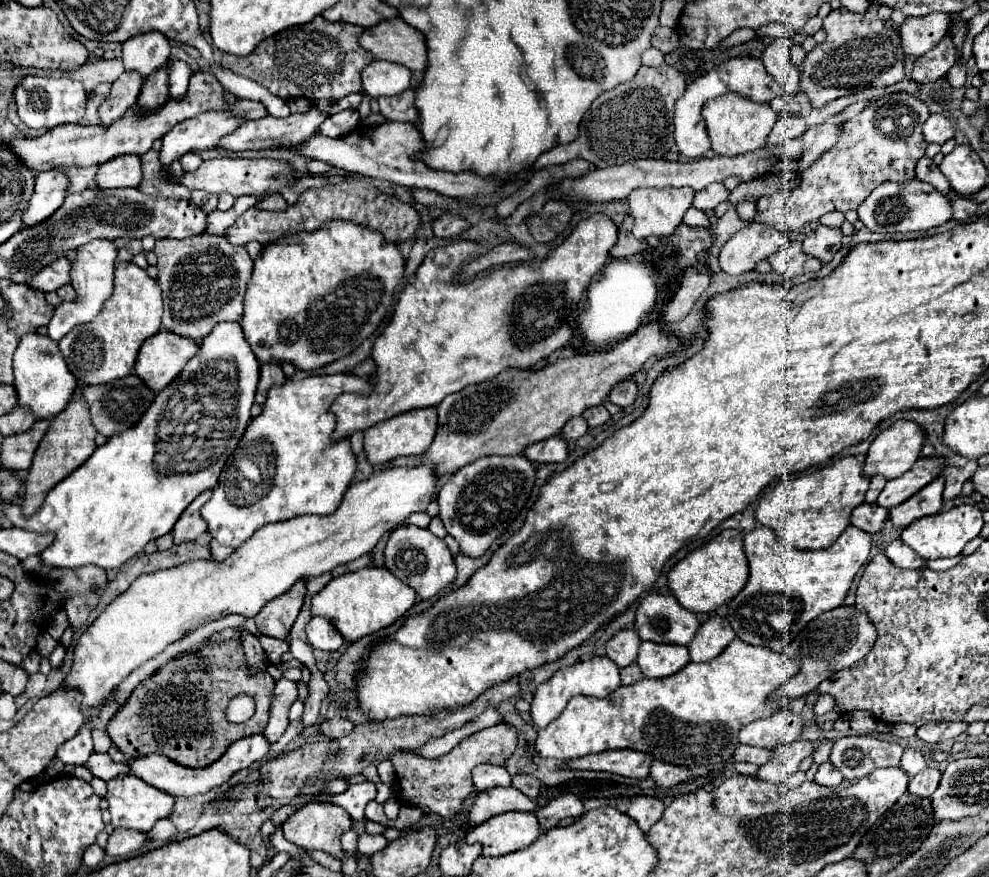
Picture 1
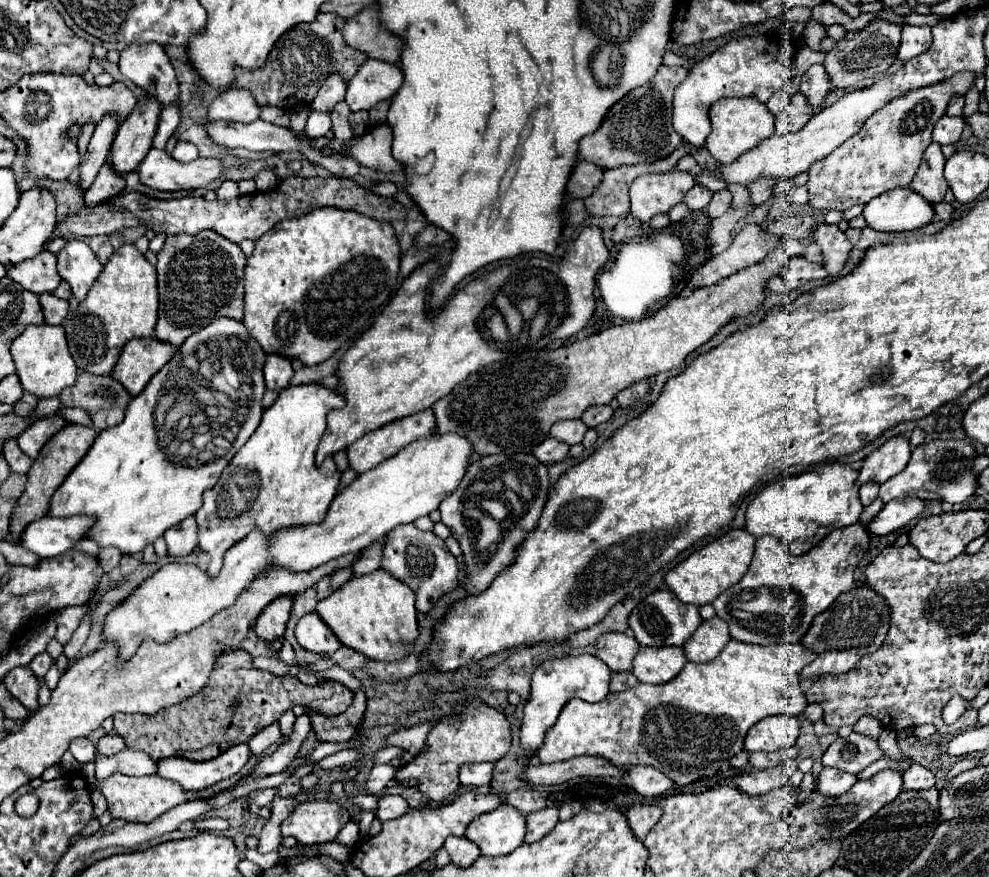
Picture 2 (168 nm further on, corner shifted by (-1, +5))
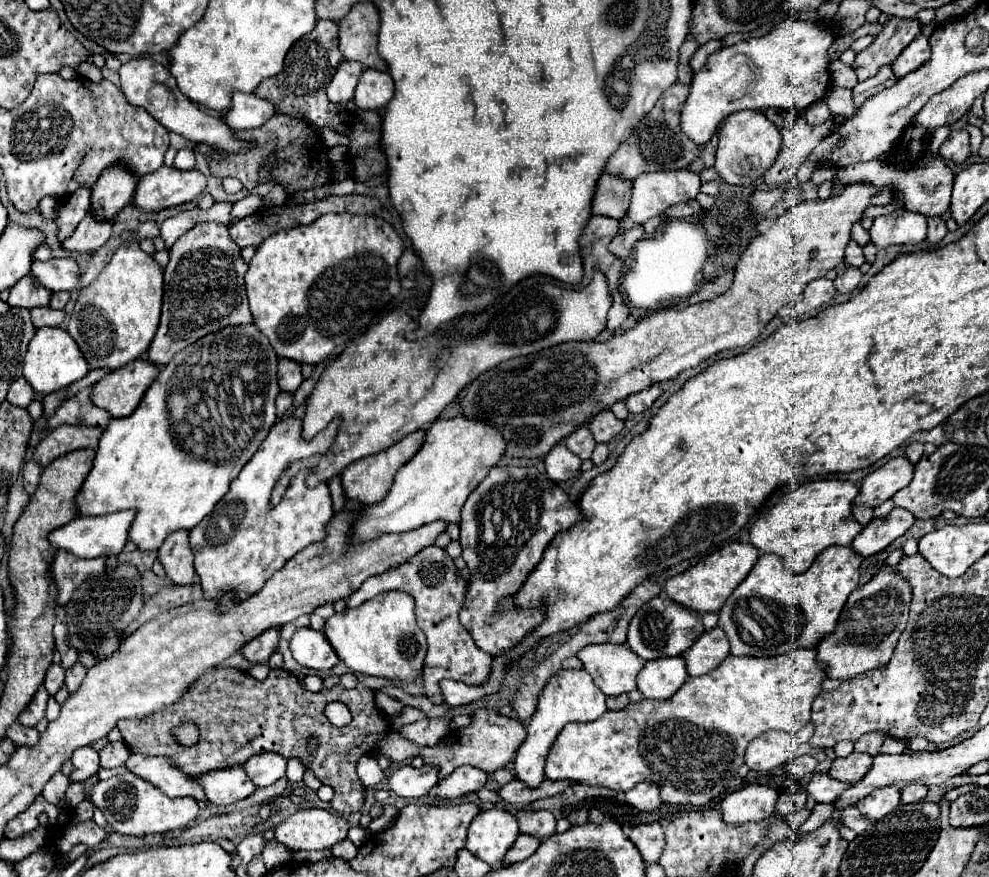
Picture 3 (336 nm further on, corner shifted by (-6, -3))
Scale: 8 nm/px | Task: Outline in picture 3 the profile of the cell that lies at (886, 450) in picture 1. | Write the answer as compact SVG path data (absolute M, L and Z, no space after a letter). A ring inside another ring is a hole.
M895 457L889 459L885 465L869 473L859 489L859 495L855 497L855 505L867 505L877 507L891 499L899 489L907 487L913 479L913 465L907 457Z

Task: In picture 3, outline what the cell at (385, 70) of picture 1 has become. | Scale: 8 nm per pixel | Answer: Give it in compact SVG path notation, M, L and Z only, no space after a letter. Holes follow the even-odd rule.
M365 69L355 89L355 103L361 109L383 109L393 97L393 79L389 73L377 69Z

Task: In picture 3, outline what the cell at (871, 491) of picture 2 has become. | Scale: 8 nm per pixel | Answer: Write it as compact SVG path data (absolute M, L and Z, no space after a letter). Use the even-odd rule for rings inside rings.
M855 505L853 507L853 517L855 521L859 521L861 525L867 525L873 519L873 509L865 507L865 505Z

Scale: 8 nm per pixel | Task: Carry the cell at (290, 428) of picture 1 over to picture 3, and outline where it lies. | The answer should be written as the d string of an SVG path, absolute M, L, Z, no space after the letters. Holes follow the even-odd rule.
M285 417L275 423L267 439L259 445L259 451L243 467L241 475L231 481L229 493L217 503L211 515L189 533L189 545L195 555L195 573L205 599L221 601L227 591L237 593L235 601L249 599L295 553L325 539L325 525L333 517L331 495L325 483L313 489L301 487L299 491L293 491L293 497L285 493L277 507L269 507L269 495L291 461L325 453L331 447L337 425L339 421L335 419L327 431L305 441L301 437L301 419Z

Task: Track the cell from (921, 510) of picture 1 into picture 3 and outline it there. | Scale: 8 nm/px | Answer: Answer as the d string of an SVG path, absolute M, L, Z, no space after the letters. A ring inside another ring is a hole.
M895 507L887 517L873 519L869 525L861 529L861 533L853 539L851 547L861 557L871 557L879 551L883 551L887 545L891 545L897 537L901 537L911 525L913 515L907 509Z

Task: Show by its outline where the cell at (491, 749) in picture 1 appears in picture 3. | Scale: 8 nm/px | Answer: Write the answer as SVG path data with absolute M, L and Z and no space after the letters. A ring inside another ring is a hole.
M479 709L473 715L473 723L469 727L463 729L455 729L451 731L443 741L439 741L435 747L419 747L407 739L403 739L397 731L389 733L387 739L381 739L379 743L379 755L388 756L391 761L404 761L406 758L423 757L423 761L427 765L433 765L437 769L441 769L441 779L447 777L453 769L457 769L459 765L473 765L485 773L493 773L501 767L505 767L517 747L523 743L523 739L527 737L527 729L519 719L511 719L511 717L503 717L493 709Z

